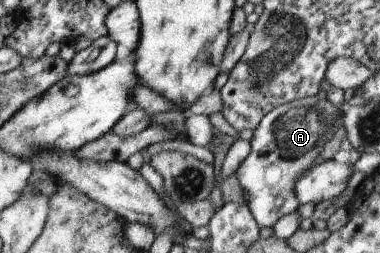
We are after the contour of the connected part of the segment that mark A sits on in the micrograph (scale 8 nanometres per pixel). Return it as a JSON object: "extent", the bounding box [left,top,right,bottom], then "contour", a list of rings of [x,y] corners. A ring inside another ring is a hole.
{"extent":[235,95,342,228],"contour":[[[317,95],[293,99],[293,101],[283,103],[268,111],[252,131],[249,139],[250,152],[238,166],[235,179],[247,196],[245,204],[259,228],[271,227],[280,217],[296,211],[299,203],[295,199],[295,183],[299,181],[299,177],[305,175],[307,169],[317,165],[319,152],[323,145],[333,135],[342,133],[342,113],[339,113],[339,109],[339,104],[332,104],[325,97],[319,99]]]}

